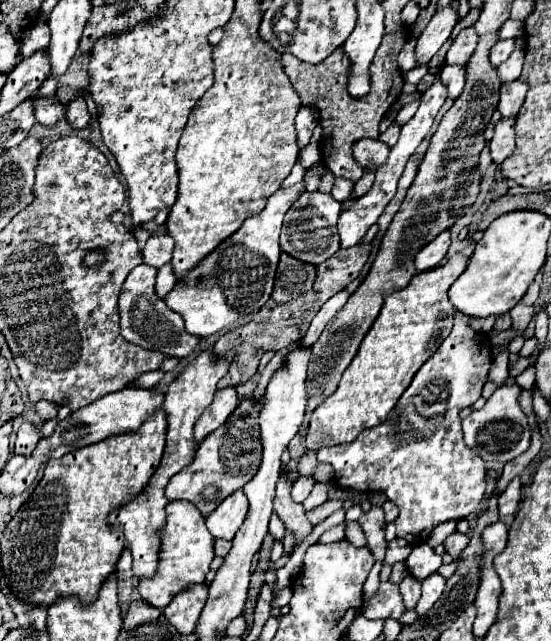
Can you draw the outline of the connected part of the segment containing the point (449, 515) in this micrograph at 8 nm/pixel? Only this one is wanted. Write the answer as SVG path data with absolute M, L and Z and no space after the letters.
M455 316L455 326L445 338L441 348L421 366L415 374L411 386L403 392L395 408L389 412L387 422L369 428L359 434L351 444L339 444L331 448L321 448L317 460L331 464L335 470L335 484L341 488L353 488L359 492L385 492L391 502L399 506L399 518L395 520L397 538L407 540L407 544L417 546L425 542L437 524L447 520L467 518L485 494L485 462L475 458L473 450L467 450L461 432L459 412L471 406L487 382L487 374L492 364L489 337L476 332L469 326L469 318Z

